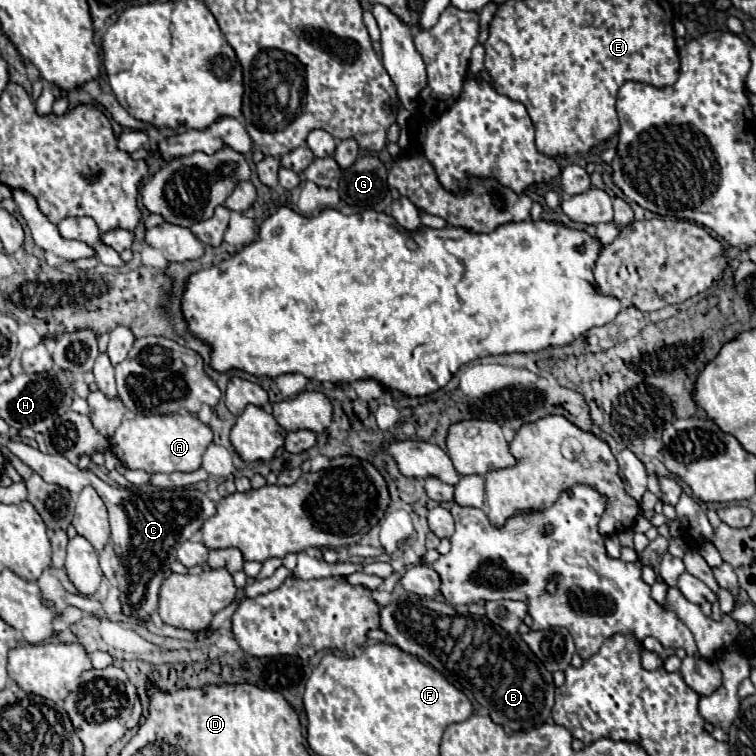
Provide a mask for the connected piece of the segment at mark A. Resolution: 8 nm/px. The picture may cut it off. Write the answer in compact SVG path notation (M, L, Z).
M128 410L118 430L110 438L110 450L120 458L122 464L126 464L126 468L138 468L150 474L198 470L208 444L212 444L212 430L202 424L196 414L139 416Z

